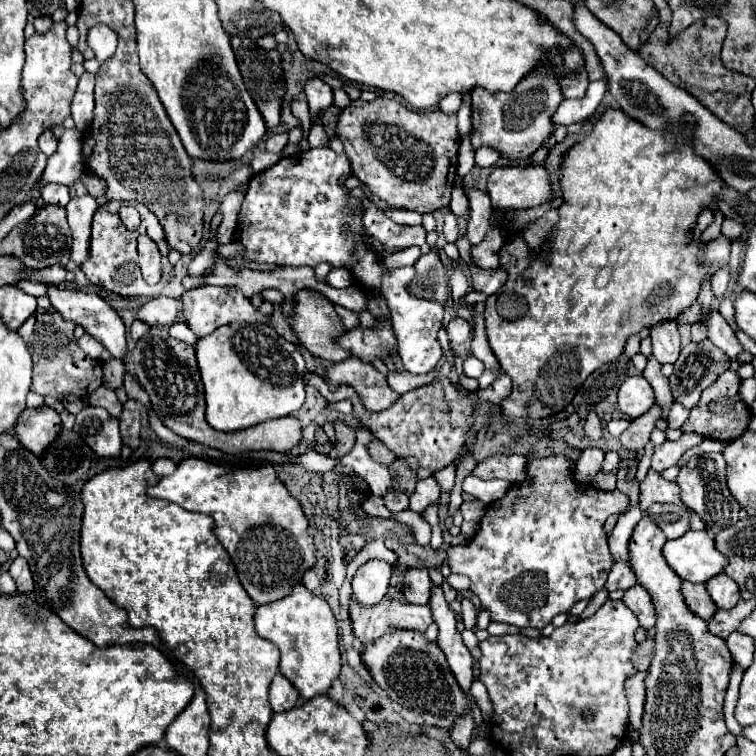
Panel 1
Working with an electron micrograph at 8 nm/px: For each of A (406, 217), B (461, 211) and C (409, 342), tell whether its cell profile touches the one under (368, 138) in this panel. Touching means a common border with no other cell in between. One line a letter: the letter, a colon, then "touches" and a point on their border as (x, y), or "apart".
A: touches (407, 210)
B: touches (450, 197)
C: touches (350, 162)

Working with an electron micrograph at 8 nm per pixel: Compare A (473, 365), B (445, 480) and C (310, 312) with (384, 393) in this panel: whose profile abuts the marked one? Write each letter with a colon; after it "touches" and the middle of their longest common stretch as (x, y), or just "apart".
A: apart
B: apart
C: touches (342, 361)

